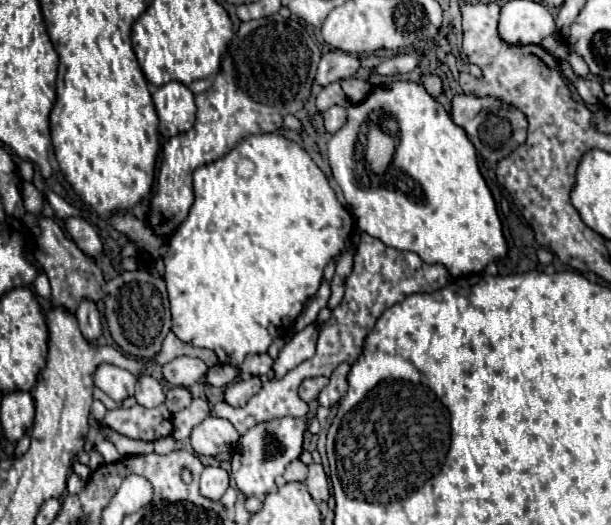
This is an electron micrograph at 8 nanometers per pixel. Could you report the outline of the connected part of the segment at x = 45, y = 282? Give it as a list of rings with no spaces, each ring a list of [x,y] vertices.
[[[43,270],[39,271],[39,275],[33,283],[35,292],[41,297],[49,298],[51,294],[51,287],[47,275]]]

